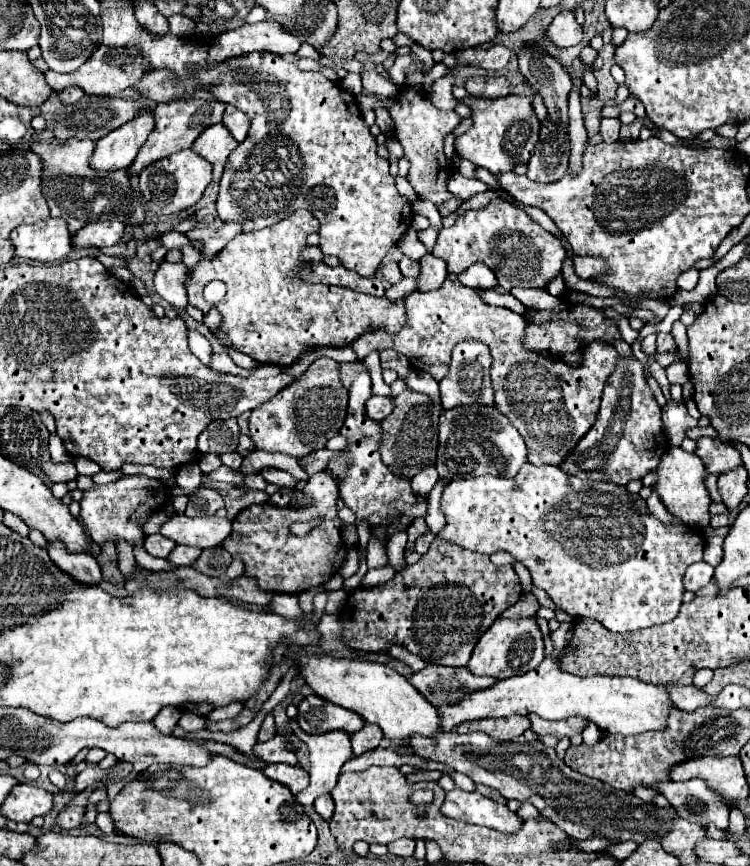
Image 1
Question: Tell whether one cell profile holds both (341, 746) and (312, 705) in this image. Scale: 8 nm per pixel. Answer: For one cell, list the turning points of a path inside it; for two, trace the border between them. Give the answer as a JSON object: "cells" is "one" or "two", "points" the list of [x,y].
{"cells":"two","points":[[296,718],[300,729],[307,734],[325,734],[325,732],[331,732],[331,730],[344,730],[351,735]]}

